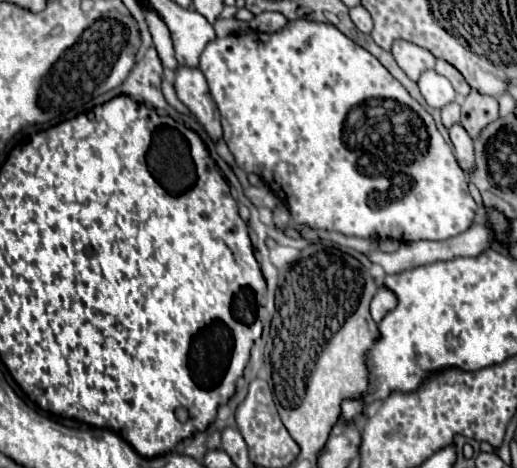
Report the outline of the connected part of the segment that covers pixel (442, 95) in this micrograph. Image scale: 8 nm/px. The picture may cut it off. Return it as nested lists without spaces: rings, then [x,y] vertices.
[[[427,69],[421,73],[417,87],[431,107],[445,107],[449,101],[457,99],[457,93],[455,93],[453,85],[449,83],[449,79],[439,75],[433,69]]]

